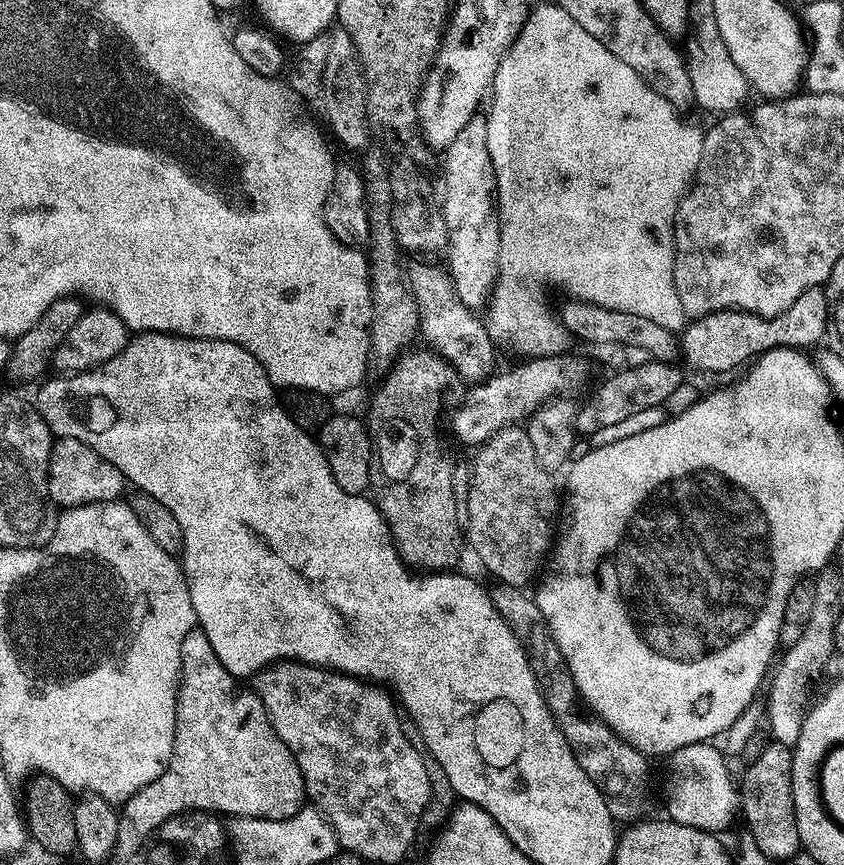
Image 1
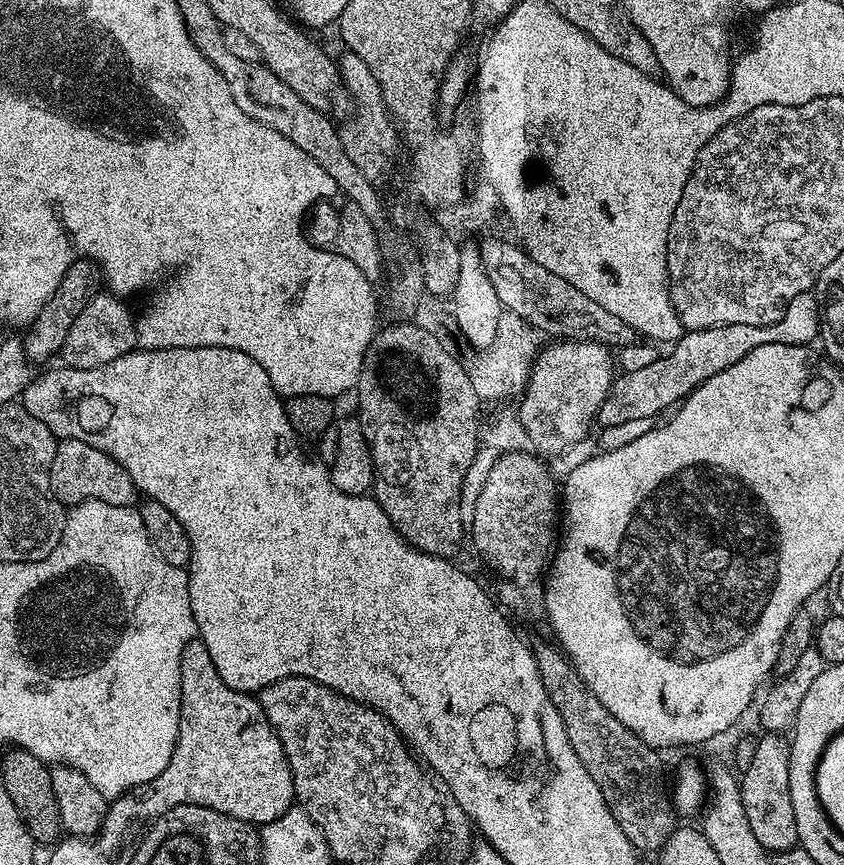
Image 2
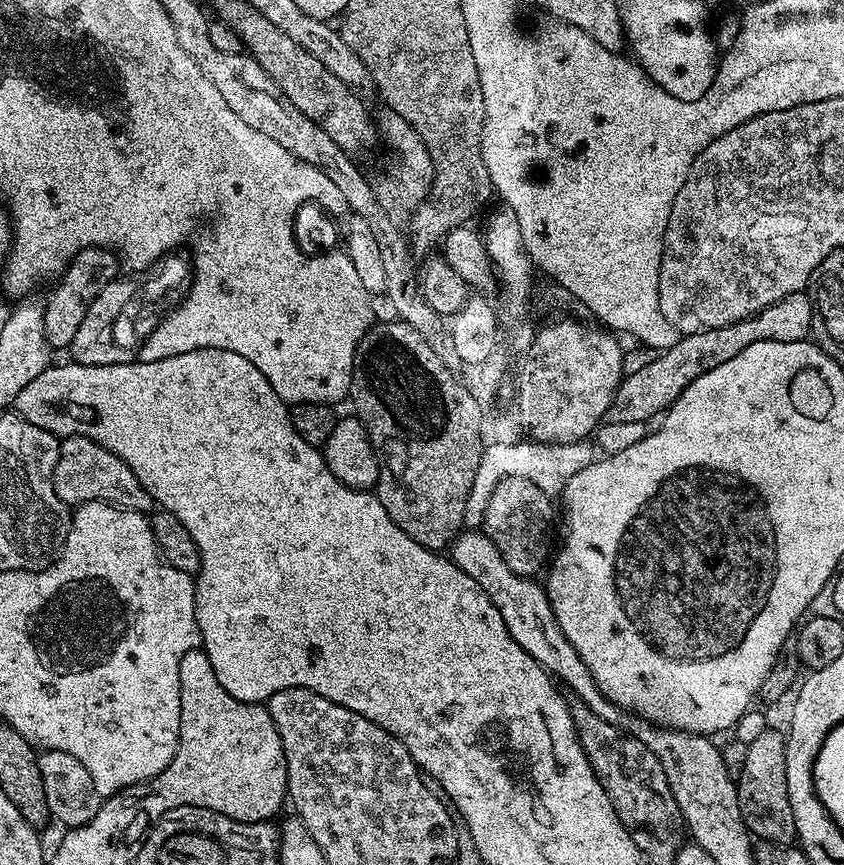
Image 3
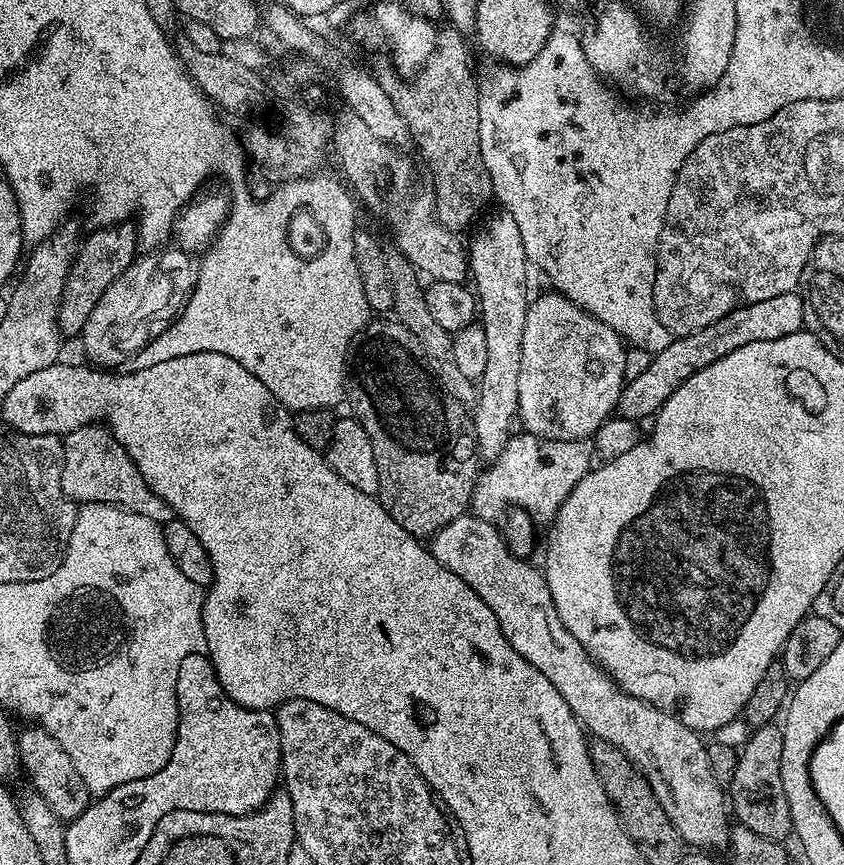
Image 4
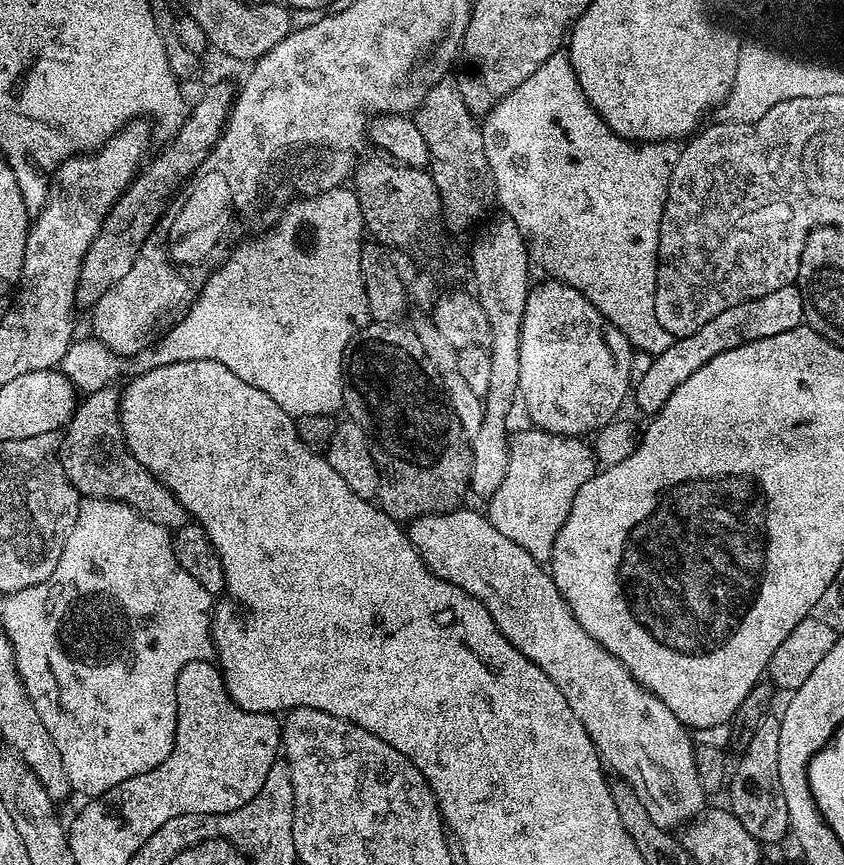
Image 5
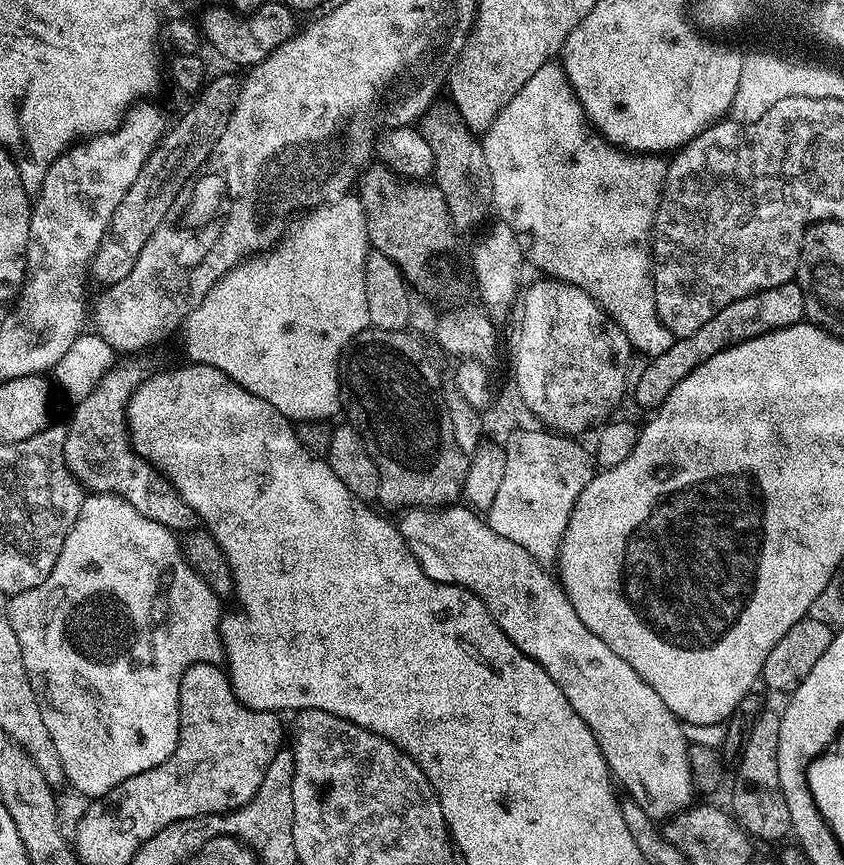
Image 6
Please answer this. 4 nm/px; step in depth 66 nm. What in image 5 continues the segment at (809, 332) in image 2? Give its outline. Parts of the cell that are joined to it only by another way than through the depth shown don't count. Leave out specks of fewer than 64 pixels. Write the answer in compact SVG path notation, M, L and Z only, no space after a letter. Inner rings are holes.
M796 284L782 286L782 290L774 290L774 294L762 294L762 298L757 300L730 306L730 310L722 310L718 318L710 318L702 330L673 339L669 348L656 352L650 362L650 370L634 385L634 400L636 396L637 406L647 414L658 413L662 406L666 406L666 398L670 398L670 394L690 378L690 374L698 374L710 358L718 358L718 354L726 354L726 350L734 350L762 338L774 338L774 334L786 334L786 330L794 330L803 324L804 296Z

